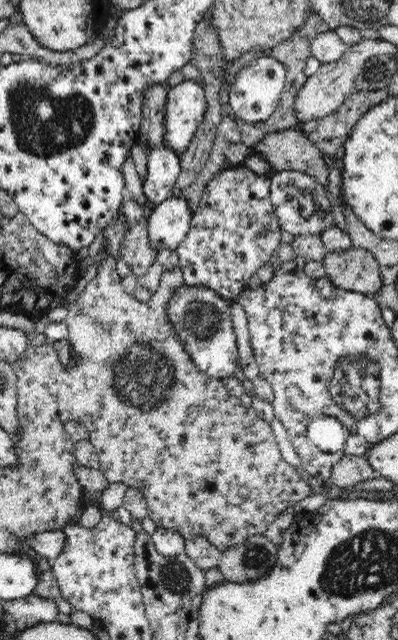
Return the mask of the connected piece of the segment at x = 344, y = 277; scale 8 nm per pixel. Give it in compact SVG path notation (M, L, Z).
M353 247L344 253L328 252L323 261L326 276L334 286L367 296L382 287L381 267L374 255Z

